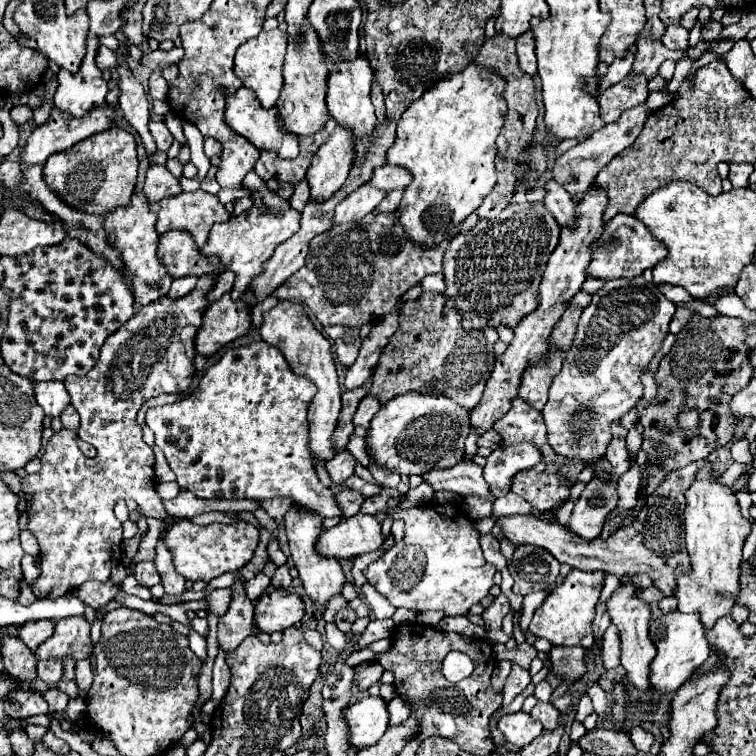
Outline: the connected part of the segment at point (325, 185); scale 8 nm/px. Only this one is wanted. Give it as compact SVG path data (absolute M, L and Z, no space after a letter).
M340 125L332 129L328 141L314 155L306 175L312 199L326 201L344 185L352 169L352 159L356 159L354 145L356 141L352 141L348 129L340 129Z

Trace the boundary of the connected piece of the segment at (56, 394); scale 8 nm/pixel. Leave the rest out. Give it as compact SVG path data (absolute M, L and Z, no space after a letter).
M60 381L34 383L34 393L38 405L44 409L48 417L58 417L64 411L64 407L70 405L70 397L64 389L64 383Z

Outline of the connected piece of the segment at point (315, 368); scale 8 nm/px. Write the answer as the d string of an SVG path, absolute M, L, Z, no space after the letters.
M282 301L270 313L264 313L264 325L262 325L262 339L274 347L278 347L286 361L292 365L292 371L298 375L308 377L310 381L316 383L318 393L312 399L312 405L308 409L308 421L310 421L310 453L314 457L314 463L326 465L334 455L336 449L332 445L332 433L336 429L342 401L340 401L340 383L336 375L336 367L332 361L332 351L330 351L330 341L322 337L322 333L312 325L308 319L306 311L302 305L294 301Z

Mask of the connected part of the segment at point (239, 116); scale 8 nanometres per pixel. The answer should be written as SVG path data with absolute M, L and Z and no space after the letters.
M240 87L234 95L226 97L226 123L240 133L242 137L246 137L252 145L256 145L258 149L266 149L266 151L274 151L278 153L280 159L292 159L300 153L300 145L298 139L294 135L286 135L280 125L278 125L278 109L264 109L256 95L252 93L252 89Z

